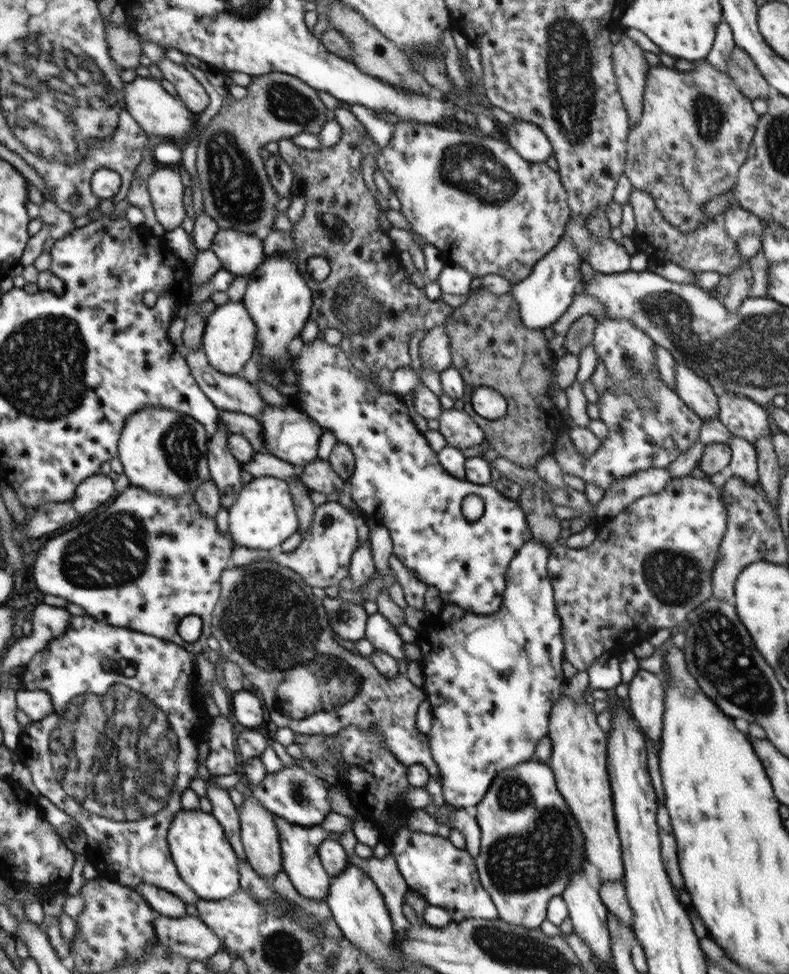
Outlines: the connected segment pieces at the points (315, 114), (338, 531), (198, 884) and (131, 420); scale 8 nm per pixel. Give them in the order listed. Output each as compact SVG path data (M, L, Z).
M282 72L254 77L247 90L248 94L244 99L227 99L220 112L198 137L196 166L205 213L214 219L220 229L229 228L236 232L256 235L264 240L273 230L278 215L276 204L280 199L270 186L265 165L260 157L261 148L268 142L291 139L302 132L318 135L331 115L326 115L329 110L313 87L308 87L302 80Z
M330 499L315 508L313 519L310 525L310 534L302 537L302 542L296 550L292 552L282 552L278 556L272 556L267 552L262 553L254 549L234 546L231 556L231 566L250 566L258 562L261 557L265 561L274 562L278 566L290 568L296 574L302 576L302 580L310 587L328 588L338 586L344 578L349 577L349 567L352 555L358 547L358 528L359 520L343 504L334 499Z
M182 809L168 827L167 843L179 875L200 899L224 900L240 888L238 857L212 814Z
M144 407L127 416L117 444L117 457L121 461L123 473L134 486L162 497L177 497L188 491L193 494L200 484L211 478L207 463L208 439L205 426L192 416L169 408Z

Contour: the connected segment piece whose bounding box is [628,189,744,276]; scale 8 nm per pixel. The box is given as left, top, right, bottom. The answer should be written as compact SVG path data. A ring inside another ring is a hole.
M633 189L628 204L634 211L636 221L632 234L633 242L638 251L646 254L650 262L673 261L691 272L719 272L727 276L744 262L739 255L737 243L729 237L720 219L709 219L707 224L701 224L692 232L682 232L662 216L648 193Z

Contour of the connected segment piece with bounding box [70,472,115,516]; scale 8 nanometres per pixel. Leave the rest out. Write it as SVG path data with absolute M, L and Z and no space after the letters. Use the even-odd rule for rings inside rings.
M100 472L83 480L78 486L78 494L70 500L77 514L84 516L112 498L115 494L114 482L108 475Z

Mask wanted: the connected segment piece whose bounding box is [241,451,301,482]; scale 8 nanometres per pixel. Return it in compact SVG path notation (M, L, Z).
M255 451L252 460L241 464L241 468L250 472L254 477L274 476L284 480L294 477L301 482L299 469L268 452L260 453Z

